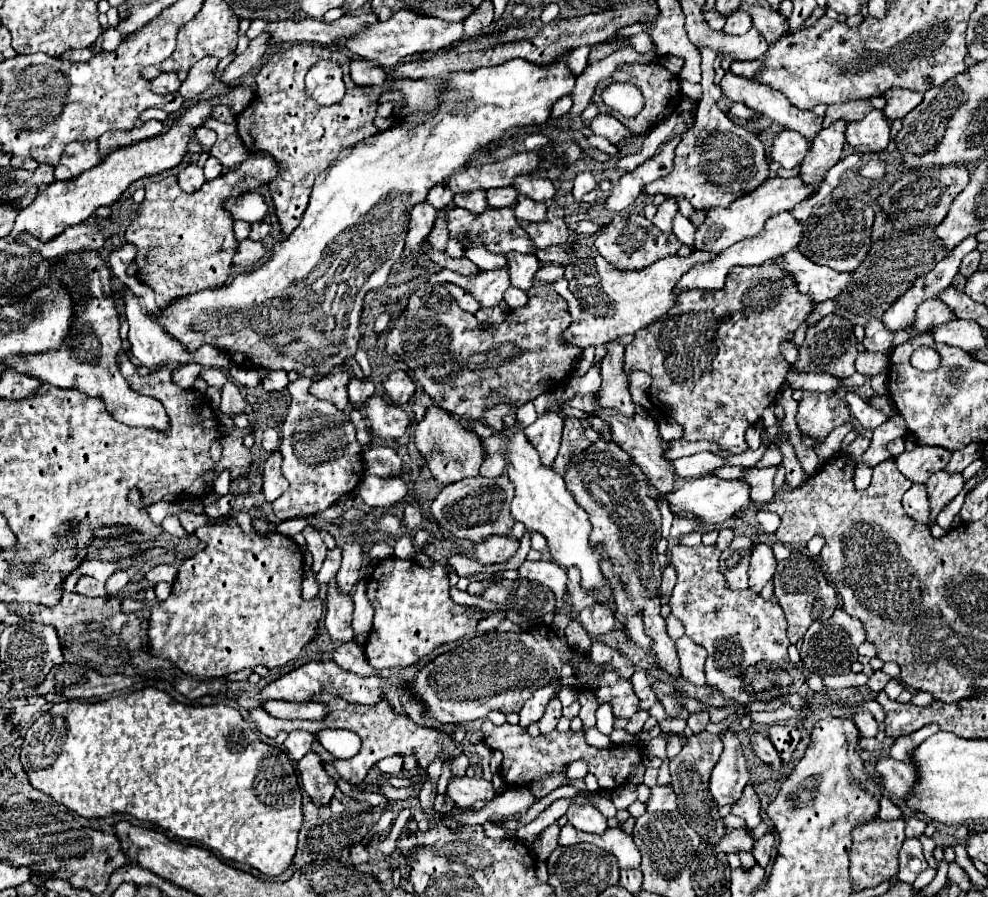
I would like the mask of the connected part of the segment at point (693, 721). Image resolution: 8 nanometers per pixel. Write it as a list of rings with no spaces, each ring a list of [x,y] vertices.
[[[700,711],[700,713],[692,713],[690,715],[690,719],[688,719],[688,727],[698,735],[698,733],[702,733],[704,729],[706,729],[706,723],[708,723],[708,719],[710,719],[710,715],[708,715],[708,711]]]

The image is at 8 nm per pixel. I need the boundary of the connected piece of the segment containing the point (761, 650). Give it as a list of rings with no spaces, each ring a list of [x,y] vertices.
[[[674,545],[670,549],[670,563],[678,571],[678,581],[672,591],[672,597],[668,605],[672,607],[672,615],[678,617],[684,623],[686,635],[706,647],[708,659],[706,659],[706,677],[710,687],[720,689],[722,695],[734,703],[748,705],[752,701],[774,701],[784,695],[798,693],[800,687],[806,683],[806,677],[798,667],[788,659],[788,637],[786,637],[786,619],[782,613],[782,607],[770,601],[764,601],[760,595],[752,593],[750,589],[744,591],[730,591],[726,587],[726,581],[722,579],[718,571],[718,557],[720,549],[718,547],[706,547],[706,545],[696,545],[696,547],[686,547],[686,545]]]

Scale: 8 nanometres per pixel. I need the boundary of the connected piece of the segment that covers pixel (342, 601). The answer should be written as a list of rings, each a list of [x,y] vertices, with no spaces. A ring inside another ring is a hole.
[[[336,581],[328,583],[328,597],[326,597],[326,617],[324,627],[328,629],[332,641],[350,641],[354,639],[354,631],[350,627],[352,623],[352,609],[354,603],[348,595],[342,595],[336,587]]]

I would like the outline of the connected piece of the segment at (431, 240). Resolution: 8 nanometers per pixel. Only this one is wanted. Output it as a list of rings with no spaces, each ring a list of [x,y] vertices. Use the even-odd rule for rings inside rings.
[[[438,217],[436,223],[434,223],[432,233],[428,235],[428,245],[434,247],[434,249],[444,251],[444,249],[446,249],[446,243],[448,243],[448,227],[446,227],[446,219],[444,219],[444,217]]]

